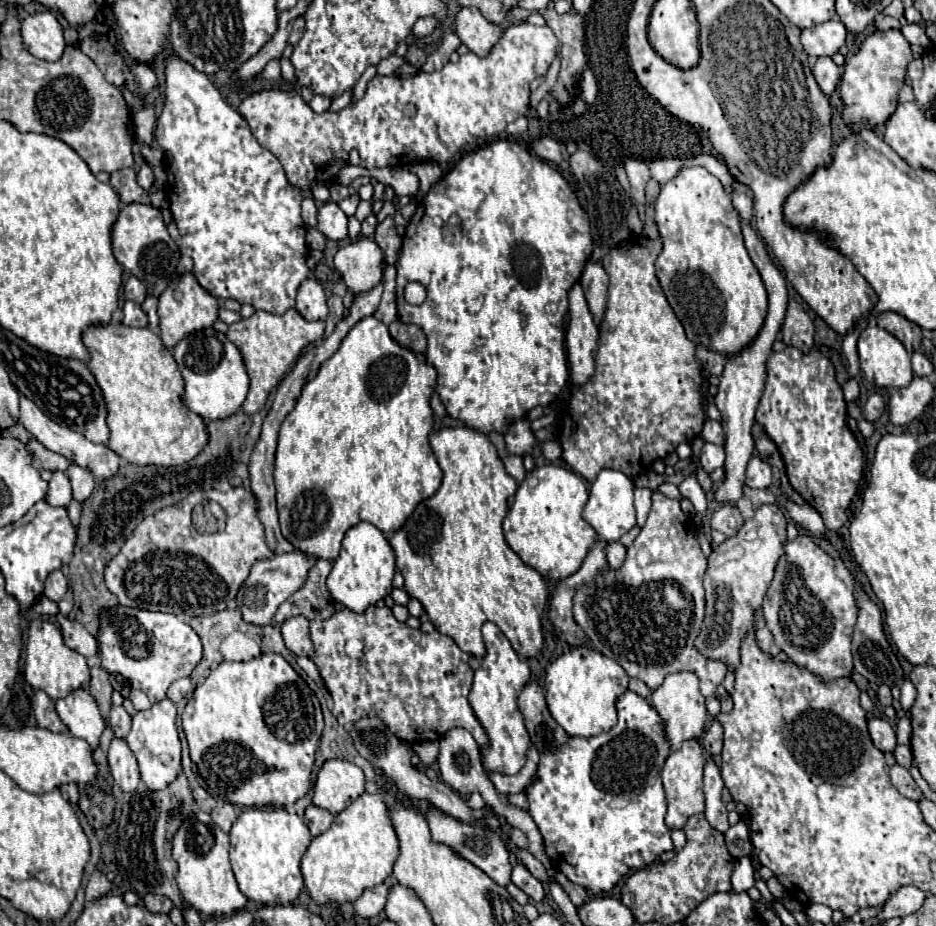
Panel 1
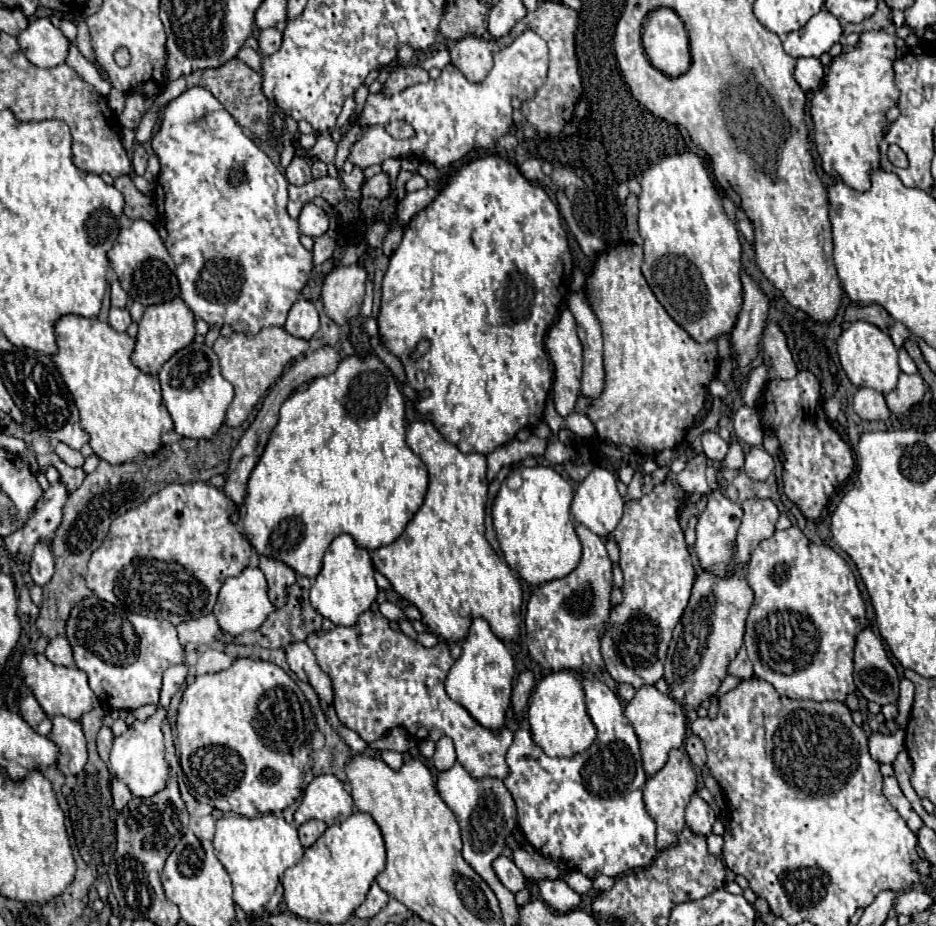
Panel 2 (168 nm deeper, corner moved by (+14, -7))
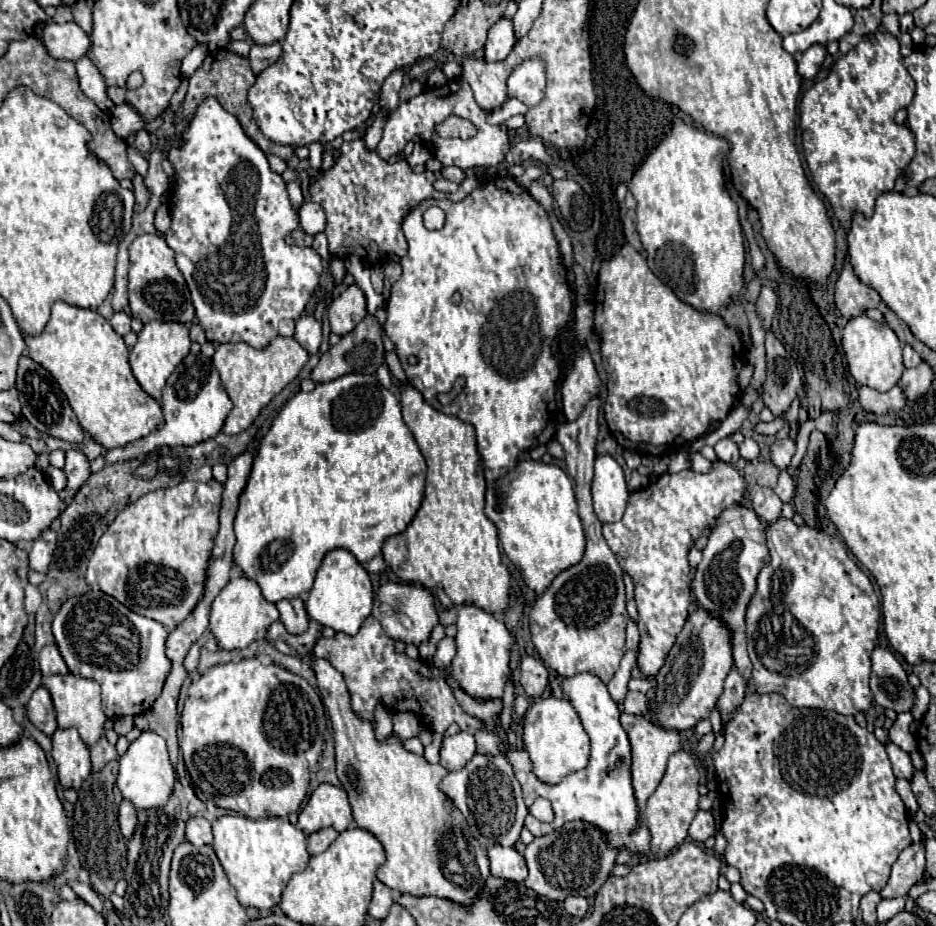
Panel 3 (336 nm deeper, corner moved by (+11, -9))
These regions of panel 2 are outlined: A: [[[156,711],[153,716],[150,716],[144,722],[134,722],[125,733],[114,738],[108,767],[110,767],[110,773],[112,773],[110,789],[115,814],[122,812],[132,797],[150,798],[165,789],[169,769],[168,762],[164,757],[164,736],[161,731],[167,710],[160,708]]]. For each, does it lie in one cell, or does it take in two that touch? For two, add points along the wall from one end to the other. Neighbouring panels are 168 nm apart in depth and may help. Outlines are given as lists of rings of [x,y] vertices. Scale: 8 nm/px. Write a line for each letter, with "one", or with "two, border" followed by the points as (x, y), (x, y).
A: two, border (112, 777), (114, 776), (121, 781), (128, 788), (132, 796)

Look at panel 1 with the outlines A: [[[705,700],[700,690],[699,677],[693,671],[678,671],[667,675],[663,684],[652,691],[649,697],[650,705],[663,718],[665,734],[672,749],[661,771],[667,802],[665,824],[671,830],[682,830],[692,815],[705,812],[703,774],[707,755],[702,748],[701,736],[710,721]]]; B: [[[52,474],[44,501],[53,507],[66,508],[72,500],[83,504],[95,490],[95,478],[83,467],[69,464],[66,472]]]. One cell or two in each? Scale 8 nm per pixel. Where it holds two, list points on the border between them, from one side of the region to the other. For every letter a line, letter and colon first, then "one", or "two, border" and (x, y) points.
A: two, border (700, 739), (687, 739), (676, 750), (672, 751)
B: two, border (66, 472), (66, 476), (71, 483), (72, 499)

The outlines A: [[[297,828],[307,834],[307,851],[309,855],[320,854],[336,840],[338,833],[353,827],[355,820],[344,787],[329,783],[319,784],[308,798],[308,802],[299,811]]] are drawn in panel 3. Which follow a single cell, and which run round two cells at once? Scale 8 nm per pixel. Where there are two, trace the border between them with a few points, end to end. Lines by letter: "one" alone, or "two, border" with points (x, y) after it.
A: two, border (339, 832), (333, 827), (328, 826), (321, 827), (307, 835)

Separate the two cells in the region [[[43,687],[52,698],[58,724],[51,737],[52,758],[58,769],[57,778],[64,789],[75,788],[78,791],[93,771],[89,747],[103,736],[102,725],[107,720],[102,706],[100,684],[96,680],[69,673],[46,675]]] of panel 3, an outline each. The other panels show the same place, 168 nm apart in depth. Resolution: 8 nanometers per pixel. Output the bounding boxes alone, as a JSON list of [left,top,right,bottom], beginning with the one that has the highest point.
[[43,673,107,747],[51,728,91,791]]

